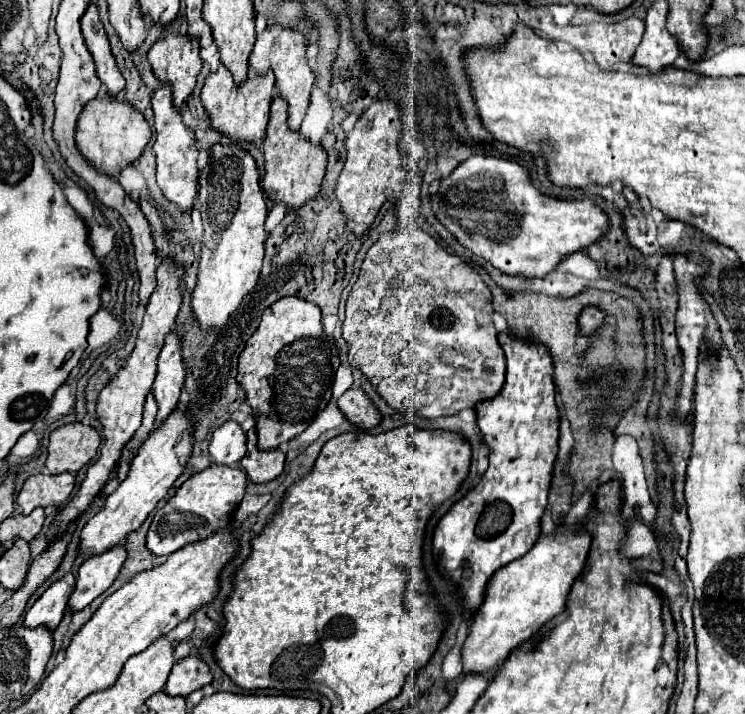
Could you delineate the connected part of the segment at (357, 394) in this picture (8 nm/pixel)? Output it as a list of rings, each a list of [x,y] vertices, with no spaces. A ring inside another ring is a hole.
[[[349,388],[339,400],[337,400],[339,410],[345,414],[345,418],[355,424],[361,430],[375,428],[381,420],[381,412],[375,408],[371,398],[361,390],[361,388]]]

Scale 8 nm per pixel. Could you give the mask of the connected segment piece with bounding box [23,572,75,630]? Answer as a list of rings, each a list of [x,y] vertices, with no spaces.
[[[69,572],[55,584],[51,584],[41,598],[27,610],[25,624],[29,628],[35,628],[39,624],[47,624],[51,630],[55,630],[67,610],[67,602],[71,592],[75,590],[75,576]]]

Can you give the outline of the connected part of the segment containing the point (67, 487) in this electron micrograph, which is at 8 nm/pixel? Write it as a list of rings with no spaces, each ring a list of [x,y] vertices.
[[[35,474],[25,480],[17,496],[17,504],[21,506],[23,514],[31,514],[37,506],[41,508],[59,506],[69,498],[73,488],[75,488],[75,476],[71,474],[57,474],[57,476]]]

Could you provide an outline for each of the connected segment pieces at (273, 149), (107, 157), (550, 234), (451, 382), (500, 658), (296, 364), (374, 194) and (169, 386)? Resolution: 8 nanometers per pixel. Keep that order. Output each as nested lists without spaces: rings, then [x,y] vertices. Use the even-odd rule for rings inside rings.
[[[275,96],[275,100],[271,102],[271,118],[267,126],[263,152],[265,152],[263,188],[271,200],[283,200],[287,208],[299,208],[319,192],[327,166],[327,152],[321,144],[311,144],[301,136],[301,132],[291,130],[287,126],[287,102],[281,96]]]
[[[99,94],[83,106],[83,112],[79,114],[77,122],[75,140],[83,156],[87,156],[87,160],[99,172],[115,176],[123,166],[137,164],[143,148],[151,140],[151,128],[145,116],[131,102],[109,94]]]
[[[469,156],[459,164],[447,178],[443,178],[439,192],[431,196],[431,208],[461,246],[493,264],[497,270],[521,276],[547,276],[565,256],[595,244],[609,230],[607,214],[593,200],[565,200],[541,194],[533,186],[527,168],[513,160],[493,156]]]
[[[417,224],[383,232],[369,248],[357,284],[347,298],[343,338],[349,344],[349,364],[359,368],[385,402],[423,418],[453,416],[463,408],[493,398],[505,382],[505,354],[493,326],[491,292],[481,276],[461,258],[445,252]]]
[[[587,532],[539,536],[523,558],[507,564],[491,578],[483,604],[477,608],[461,648],[463,674],[493,672],[515,648],[533,638],[549,620],[565,610],[567,594],[583,570],[589,546],[591,536]]]
[[[285,296],[263,312],[259,328],[239,356],[237,374],[257,422],[257,430],[251,428],[247,432],[247,454],[241,460],[251,482],[269,482],[283,472],[285,454],[277,446],[301,434],[331,400],[331,386],[337,368],[337,362],[333,366],[333,346],[335,342],[321,326],[319,306],[309,300]]]
[[[383,100],[371,104],[355,128],[347,134],[347,160],[345,168],[337,180],[335,196],[341,202],[343,212],[349,218],[349,228],[353,234],[361,236],[375,220],[379,208],[389,196],[389,186],[393,172],[405,166],[405,156],[401,154],[401,136],[403,136],[405,120],[401,116],[401,108],[395,100]],[[389,136],[389,138],[387,138]]]
[[[171,330],[165,338],[163,348],[161,348],[157,376],[155,376],[155,384],[153,384],[153,394],[155,394],[155,400],[159,404],[155,428],[177,406],[185,374],[187,374],[187,370],[185,370],[183,356],[181,356],[181,338],[175,330]]]

